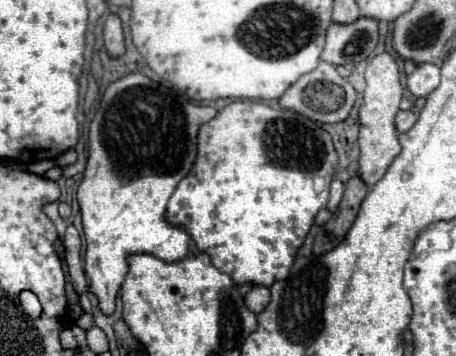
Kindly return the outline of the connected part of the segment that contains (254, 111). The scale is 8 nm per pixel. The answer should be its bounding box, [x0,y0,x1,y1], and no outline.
[166,100,338,288]

